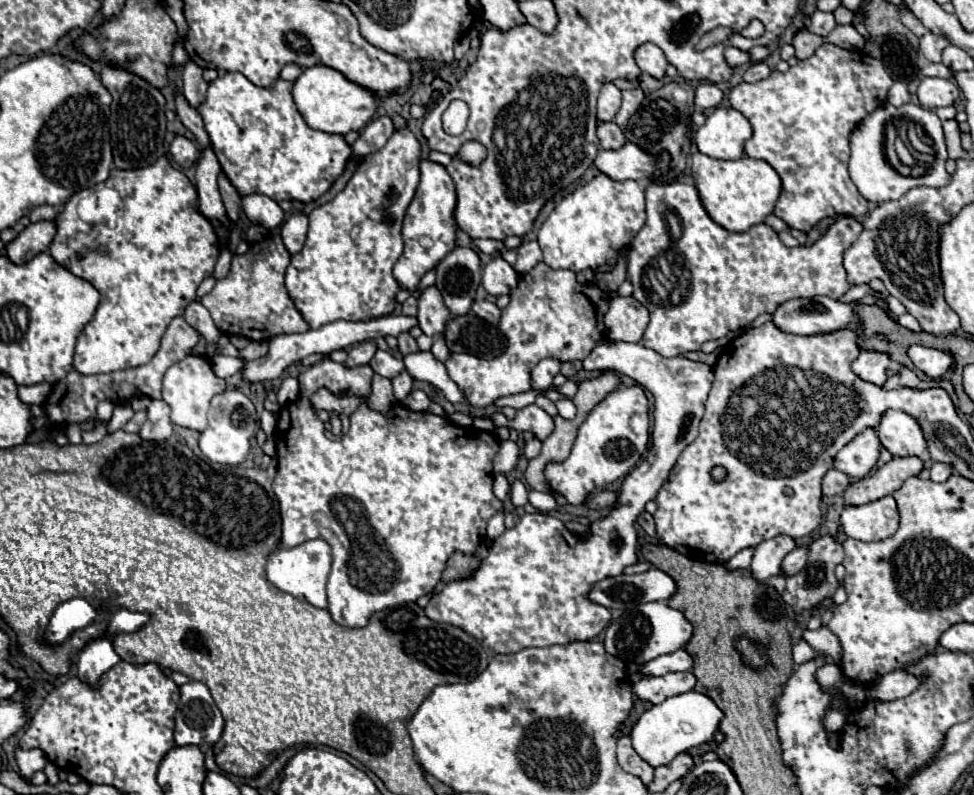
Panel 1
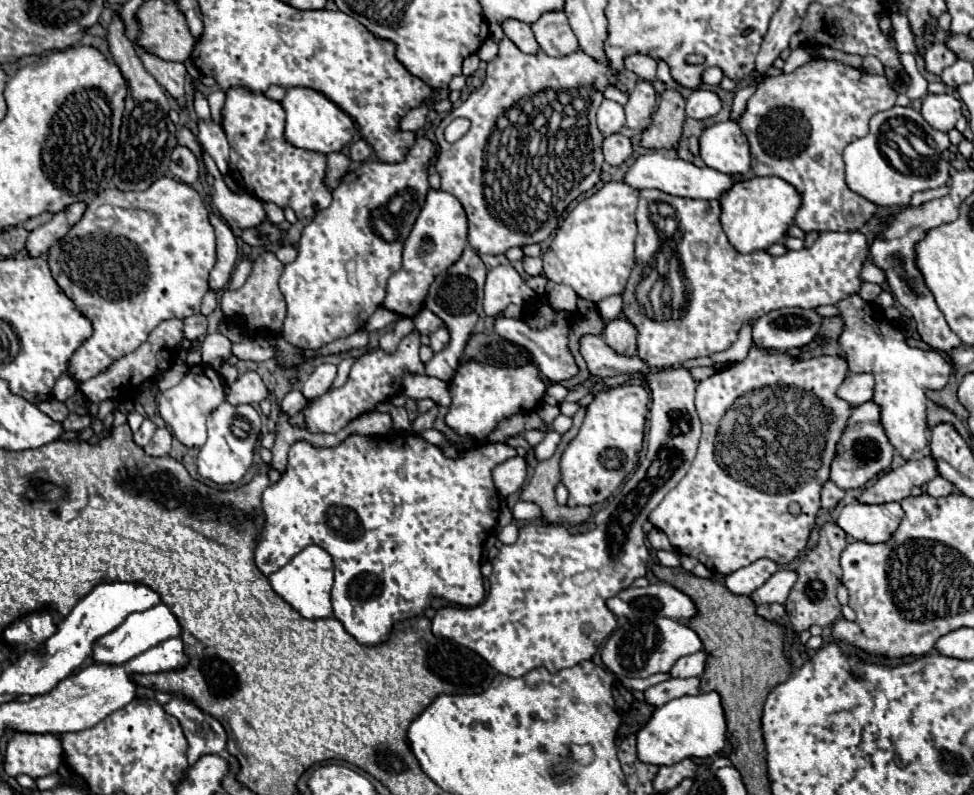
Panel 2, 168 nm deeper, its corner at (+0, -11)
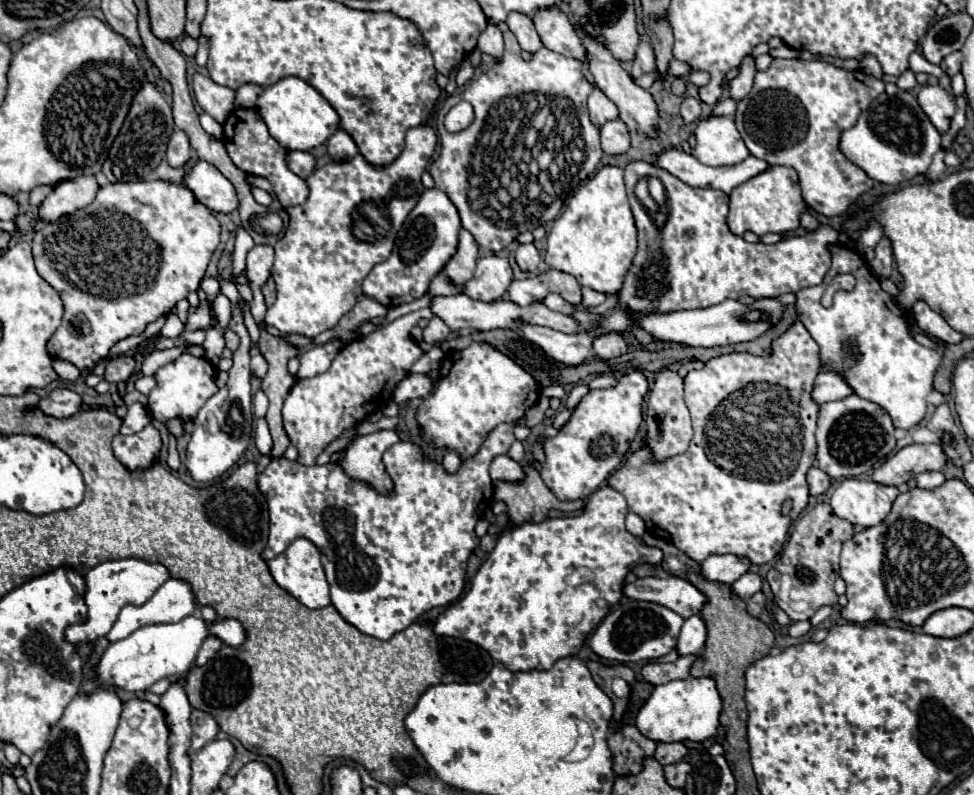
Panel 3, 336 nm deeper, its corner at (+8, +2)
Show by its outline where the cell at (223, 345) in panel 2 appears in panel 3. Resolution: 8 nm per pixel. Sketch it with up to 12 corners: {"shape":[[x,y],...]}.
{"shape":[[204,290],[200,306],[188,316],[186,330],[210,328],[212,312]]}

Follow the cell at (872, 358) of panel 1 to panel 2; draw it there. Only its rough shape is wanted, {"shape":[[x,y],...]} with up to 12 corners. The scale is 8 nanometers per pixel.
{"shape":[[848,373],[838,397],[852,407],[870,401],[874,377]]}

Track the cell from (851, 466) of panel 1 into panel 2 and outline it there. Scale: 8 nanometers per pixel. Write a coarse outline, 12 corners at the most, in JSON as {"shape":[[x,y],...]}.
{"shape":[[872,401],[852,407],[830,481],[866,485],[894,459]]}

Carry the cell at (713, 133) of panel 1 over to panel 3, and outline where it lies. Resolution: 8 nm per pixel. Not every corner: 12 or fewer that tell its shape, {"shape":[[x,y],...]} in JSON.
{"shape":[[708,116],[696,130],[694,156],[708,166],[750,156],[734,120]]}

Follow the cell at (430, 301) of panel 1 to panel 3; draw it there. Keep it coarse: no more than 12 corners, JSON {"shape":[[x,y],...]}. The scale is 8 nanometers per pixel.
{"shape":[[440,318],[424,328],[424,342],[440,344],[450,328]]}

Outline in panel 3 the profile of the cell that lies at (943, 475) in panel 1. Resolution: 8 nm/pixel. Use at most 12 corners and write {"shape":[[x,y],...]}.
{"shape":[[942,472],[916,476],[918,488],[938,488],[946,478]]}

